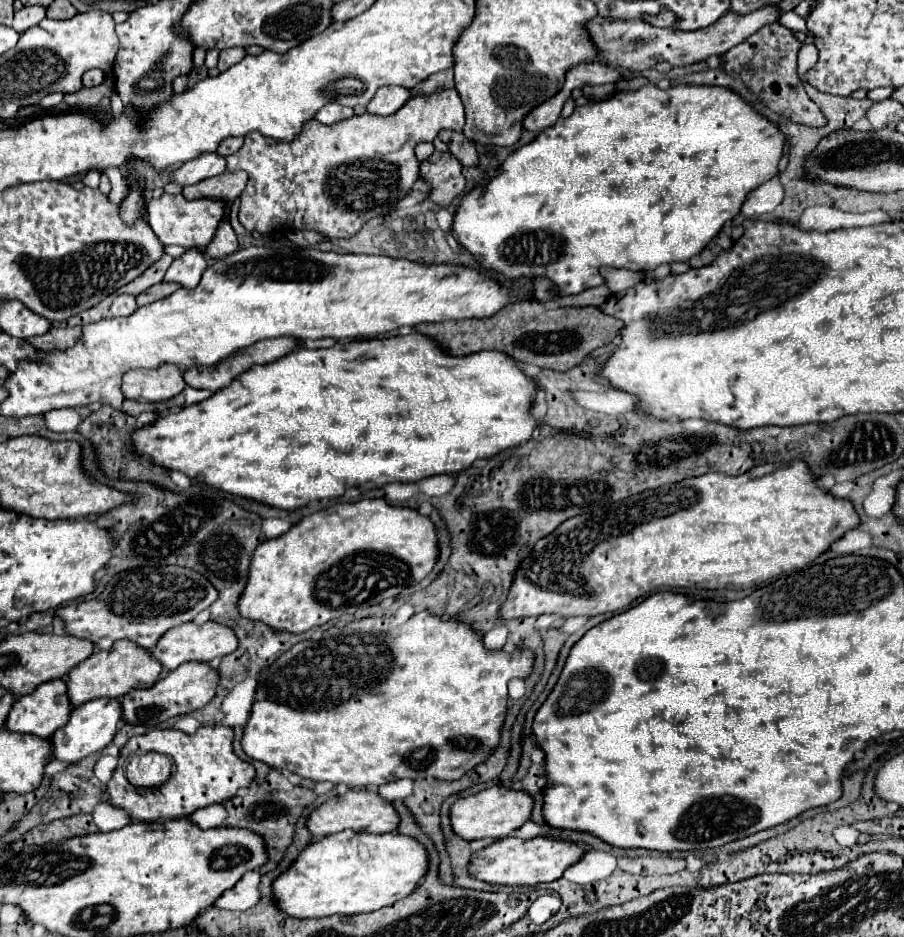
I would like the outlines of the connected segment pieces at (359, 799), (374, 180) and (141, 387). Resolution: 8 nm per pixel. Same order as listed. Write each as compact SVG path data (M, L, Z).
M352 789L344 795L336 795L332 799L324 801L322 805L318 805L306 819L306 827L314 839L324 837L328 833L344 831L344 829L352 829L352 831L360 831L360 833L392 833L392 831L396 831L396 819L398 819L398 813L390 805L390 801L382 799L374 791Z
M446 89L446 91L438 91L438 95L426 95L426 97L418 95L416 99L408 99L402 109L398 109L396 113L392 113L388 117L364 113L364 115L354 115L354 117L350 117L346 121L340 121L336 125L324 125L324 123L312 119L312 123L306 123L304 131L294 141L290 141L290 143L280 143L280 141L268 139L264 135L256 135L256 131L254 131L252 135L244 137L244 145L240 147L238 153L226 157L226 171L246 171L250 175L250 179L248 179L248 199L240 197L240 211L238 211L240 223L242 223L242 227L246 231L258 231L262 235L264 233L274 233L274 231L284 231L284 229L308 229L308 231L318 231L318 233L322 233L328 239L332 239L332 237L348 239L352 235L356 235L366 221L390 213L396 207L396 203L400 201L400 197L406 197L410 193L412 185L418 181L418 165L420 165L416 155L414 155L416 143L420 143L420 141L434 141L440 129L462 131L462 127L464 127L464 105L460 101L460 95L458 95L456 89Z
M158 367L152 371L128 371L122 377L122 393L132 401L166 401L186 387L180 367Z

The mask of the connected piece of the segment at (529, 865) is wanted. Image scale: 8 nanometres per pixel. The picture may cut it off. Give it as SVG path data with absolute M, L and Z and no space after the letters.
M516 837L496 839L482 851L476 851L468 863L468 873L490 885L538 885L562 877L564 869L574 865L582 857L584 849L576 843L552 839L552 837L534 837L530 841L520 841Z

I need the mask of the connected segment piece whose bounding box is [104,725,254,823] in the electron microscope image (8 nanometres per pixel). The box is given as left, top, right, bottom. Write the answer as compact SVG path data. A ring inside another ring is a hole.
M202 725L196 733L188 735L188 733L182 733L182 731L176 731L176 729L154 729L146 735L138 735L138 737L132 737L120 751L120 763L118 767L114 769L112 773L112 779L106 783L106 789L104 793L108 795L108 803L114 805L114 807L120 807L124 809L130 819L136 823L136 821L146 821L146 823L152 823L152 821L158 821L158 819L178 819L178 817L186 817L190 813L194 813L196 809L200 807L206 807L206 805L212 805L212 803L222 803L224 799L230 799L232 795L236 795L238 789L244 789L252 783L254 779L254 767L246 761L240 761L236 755L234 755L234 749L232 749L232 729L226 727L226 725ZM148 751L154 751L154 753L162 753L162 755L168 755L174 763L174 771L172 775L168 777L166 783L158 785L158 787L134 787L132 783L128 783L126 775L124 775L124 767L122 763L134 755L134 753L148 753Z

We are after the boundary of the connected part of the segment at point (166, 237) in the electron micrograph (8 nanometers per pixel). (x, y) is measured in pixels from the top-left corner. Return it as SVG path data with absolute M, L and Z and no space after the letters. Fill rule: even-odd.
M164 193L162 197L150 199L146 203L146 221L162 245L180 245L184 249L206 247L212 241L222 217L224 217L224 205L216 199L188 201L182 195Z

